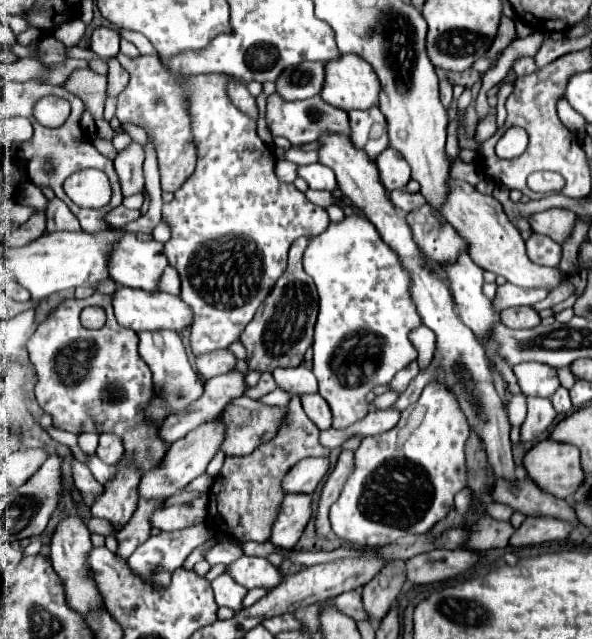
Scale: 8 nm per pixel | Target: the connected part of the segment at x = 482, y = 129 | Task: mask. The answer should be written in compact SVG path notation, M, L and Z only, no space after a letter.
M479 121L479 125L477 125L477 133L475 133L475 141L479 141L479 143L487 141L495 131L497 131L495 121Z

